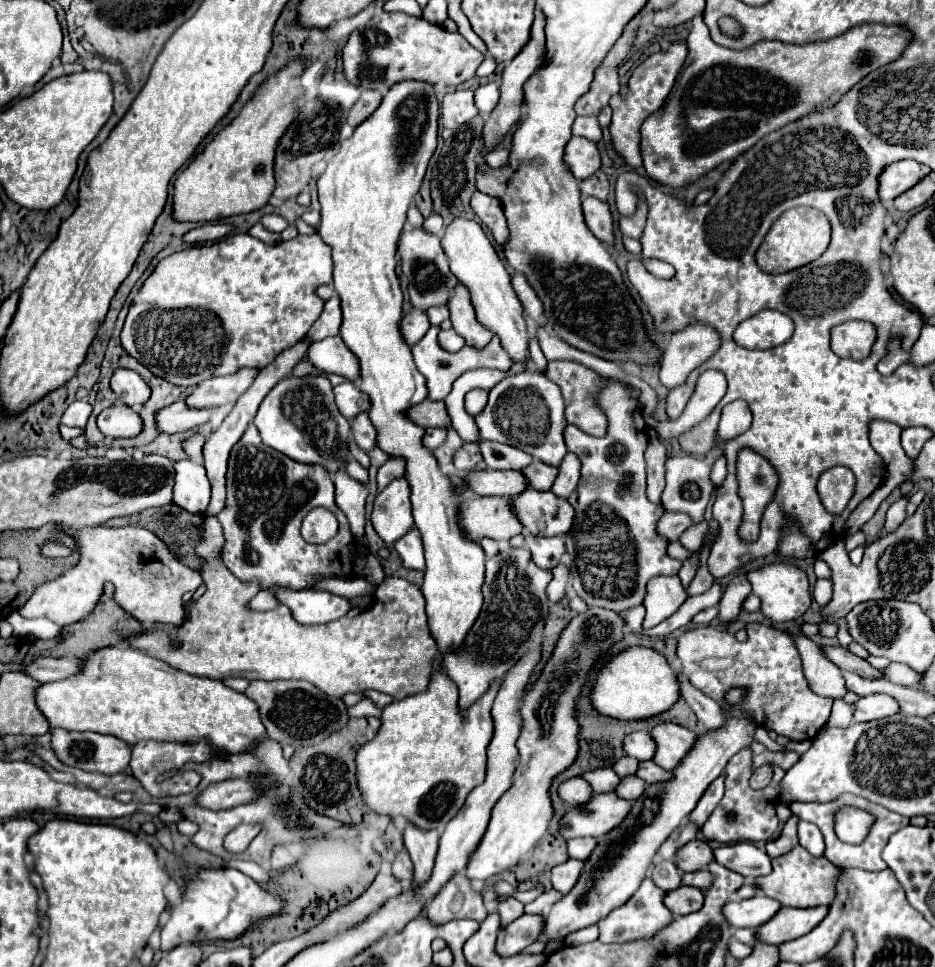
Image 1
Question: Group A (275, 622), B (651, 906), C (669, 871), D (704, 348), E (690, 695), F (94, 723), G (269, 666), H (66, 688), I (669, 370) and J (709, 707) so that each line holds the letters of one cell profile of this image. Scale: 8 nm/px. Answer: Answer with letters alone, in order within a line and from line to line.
A G
B
C
D I
E J
F H

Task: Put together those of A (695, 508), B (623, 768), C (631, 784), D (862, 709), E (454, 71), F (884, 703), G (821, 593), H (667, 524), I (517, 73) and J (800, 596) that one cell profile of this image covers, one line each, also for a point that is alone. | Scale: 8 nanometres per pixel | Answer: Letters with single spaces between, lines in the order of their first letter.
A
B
C
D F
E
G
H
I
J

